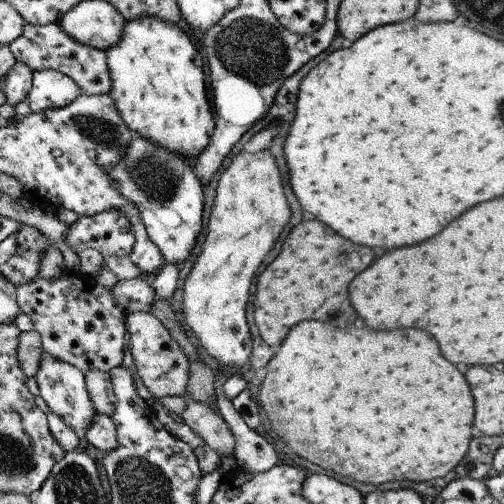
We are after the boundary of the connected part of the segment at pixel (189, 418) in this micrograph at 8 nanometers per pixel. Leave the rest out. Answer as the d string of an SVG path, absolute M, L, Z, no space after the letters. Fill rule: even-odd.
M189 399L186 403L186 410L181 415L184 422L200 438L204 438L206 446L212 448L214 452L219 452L221 457L234 456L234 434L218 409L214 410L204 402Z

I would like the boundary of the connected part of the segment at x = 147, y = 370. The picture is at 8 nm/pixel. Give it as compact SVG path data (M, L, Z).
M130 312L127 327L131 336L128 352L132 354L140 380L146 385L150 394L158 399L166 398L168 395L185 396L190 382L188 372L190 364L183 348L180 348L178 342L172 338L163 321L152 313Z

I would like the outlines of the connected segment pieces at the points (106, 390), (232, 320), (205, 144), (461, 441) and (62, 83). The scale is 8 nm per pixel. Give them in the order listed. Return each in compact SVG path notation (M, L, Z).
M96 369L88 370L86 383L96 413L102 413L109 417L114 416L118 406L118 397L115 395L111 373Z
M243 150L234 156L218 182L202 252L182 286L186 325L206 352L226 368L248 365L252 338L246 324L246 302L252 278L288 220L290 206L284 196L280 170L269 150L256 154Z
M142 16L127 22L123 39L114 48L108 48L106 53L114 82L109 95L115 98L116 108L135 136L152 141L152 144L168 149L168 152L192 156L193 159L211 146L210 134L216 126L212 122L214 118L206 92L206 74L202 70L206 56L198 56L196 46L190 42L184 30L161 17Z
M308 320L300 323L284 340L284 343L275 350L273 358L266 366L266 378L261 383L261 392L258 404L263 406L268 420L272 422L274 432L302 458L310 460L316 466L322 466L338 476L352 478L364 484L380 486L386 482L424 482L424 480L436 480L440 476L446 476L467 457L468 444L470 443L470 430L472 430L472 418L474 415L475 400L470 394L470 388L464 380L464 376L452 366L448 360L442 358L436 340L416 328L406 330L392 330L392 332L374 332L366 326L350 326L350 338L345 328L334 328L322 321Z
M54 69L34 72L34 86L28 95L32 112L64 108L83 95L83 89L75 80Z

